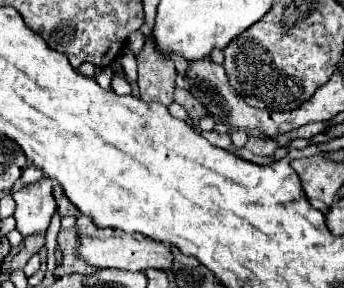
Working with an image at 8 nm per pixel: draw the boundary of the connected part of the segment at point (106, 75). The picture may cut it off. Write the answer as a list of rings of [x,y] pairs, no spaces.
[[[105,66],[105,68],[97,68],[97,72],[95,72],[95,80],[97,80],[103,88],[111,88],[113,70],[111,70],[109,66]]]

